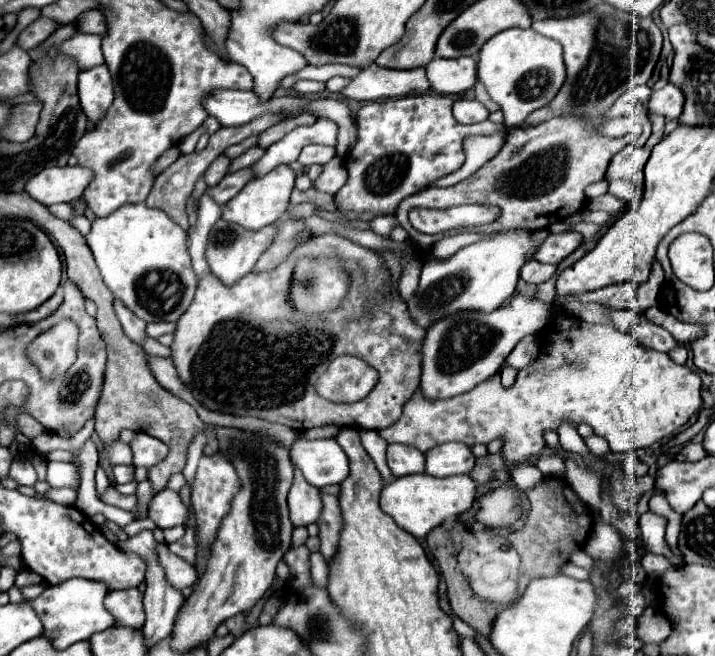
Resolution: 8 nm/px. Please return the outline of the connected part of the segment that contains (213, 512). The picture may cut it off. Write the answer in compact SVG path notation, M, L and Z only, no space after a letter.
M221 452L213 454L213 456L203 456L199 460L199 468L195 474L195 482L191 484L191 502L193 502L193 512L195 512L195 522L197 522L197 540L203 548L211 548L211 544L215 542L217 530L221 526L221 520L227 516L227 512L231 510L231 500L235 496L235 492L239 492L241 488L241 480L235 472L235 466L227 460L227 456L223 456Z

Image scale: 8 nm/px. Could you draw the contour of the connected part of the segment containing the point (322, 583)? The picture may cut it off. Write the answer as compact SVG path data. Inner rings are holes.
M319 552L311 554L311 580L319 586L319 588L327 588L327 580L329 580L329 568L323 562L323 556Z

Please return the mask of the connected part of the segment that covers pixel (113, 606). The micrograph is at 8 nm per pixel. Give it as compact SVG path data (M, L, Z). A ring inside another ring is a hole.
M137 588L131 590L113 590L105 598L105 608L115 616L117 626L143 628L143 594Z

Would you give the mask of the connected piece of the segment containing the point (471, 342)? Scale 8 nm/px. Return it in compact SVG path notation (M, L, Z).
M515 296L511 304L501 306L489 314L483 312L463 312L455 316L447 316L435 322L423 340L421 356L423 356L423 374L421 374L421 390L425 398L445 400L473 390L477 384L497 374L515 348L515 344L545 328L551 306L537 298Z

